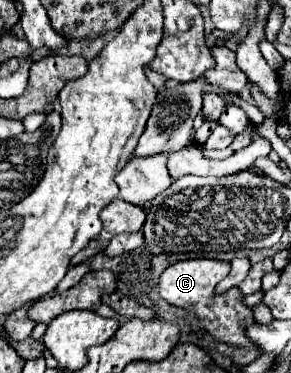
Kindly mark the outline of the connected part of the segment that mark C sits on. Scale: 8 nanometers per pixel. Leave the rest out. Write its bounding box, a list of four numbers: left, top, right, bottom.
[160,259,258,349]

